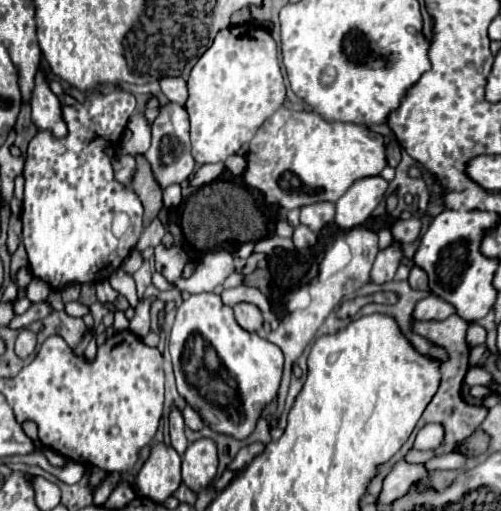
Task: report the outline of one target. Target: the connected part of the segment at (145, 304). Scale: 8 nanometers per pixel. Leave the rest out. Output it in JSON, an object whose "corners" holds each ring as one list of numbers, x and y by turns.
{"corners":[[144,297,136,305,136,313,130,321,130,331,138,337,146,337,150,331,150,305,156,301,156,297]]}

